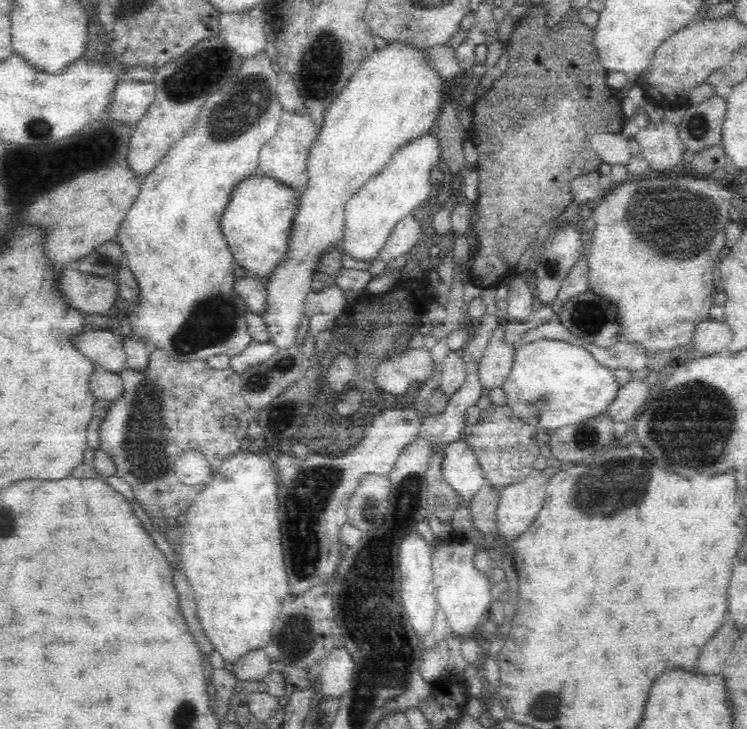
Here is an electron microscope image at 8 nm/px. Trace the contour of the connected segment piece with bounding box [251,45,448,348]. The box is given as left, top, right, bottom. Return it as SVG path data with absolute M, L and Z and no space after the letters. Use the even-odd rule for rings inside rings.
M392 45L387 46L388 49L376 51L369 59L364 60L356 72L350 75L338 96L326 107L322 124L306 151L306 186L296 190L295 205L285 232L285 247L270 272L261 278L261 307L251 310L262 322L262 330L268 336L266 342L274 344L276 348L288 348L296 342L300 320L306 313L304 308L312 292L312 280L320 276L320 256L329 246L334 246L342 240L345 200L371 176L380 172L402 148L414 144L426 134L433 133L439 100L448 96L446 81L437 78L431 70L421 66L421 56L424 52L414 53L410 49L400 50Z

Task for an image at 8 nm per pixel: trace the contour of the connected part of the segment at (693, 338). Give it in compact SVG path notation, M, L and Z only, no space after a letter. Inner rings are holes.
M706 320L700 323L690 335L689 342L692 342L694 358L708 358L722 352L729 340L727 326L723 322Z

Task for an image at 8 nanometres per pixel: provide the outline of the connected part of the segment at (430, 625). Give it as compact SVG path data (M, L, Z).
M418 534L411 535L402 542L400 548L400 582L402 610L406 613L409 625L419 638L428 638L434 630L434 625L440 621L436 618L439 607L435 599L434 573L431 569L429 546Z

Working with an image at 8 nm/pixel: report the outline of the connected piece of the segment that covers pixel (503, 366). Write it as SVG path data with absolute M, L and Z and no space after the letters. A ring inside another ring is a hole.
M497 326L492 341L477 364L478 381L484 390L501 389L511 365L511 352L517 343L500 346L497 338L504 326Z

